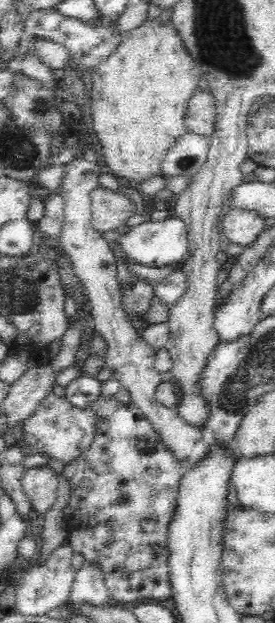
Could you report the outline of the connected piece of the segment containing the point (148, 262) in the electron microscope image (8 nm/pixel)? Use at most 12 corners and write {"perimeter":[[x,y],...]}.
{"perimeter":[[175,216],[114,235],[125,256],[147,267],[181,264],[188,231]]}

